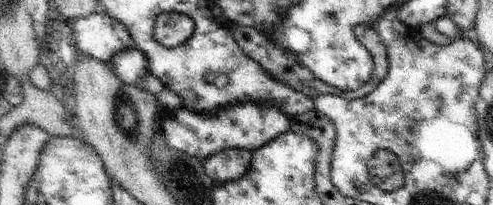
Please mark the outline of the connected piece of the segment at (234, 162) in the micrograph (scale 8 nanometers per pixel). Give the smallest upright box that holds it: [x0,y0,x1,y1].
[202,149,252,183]

